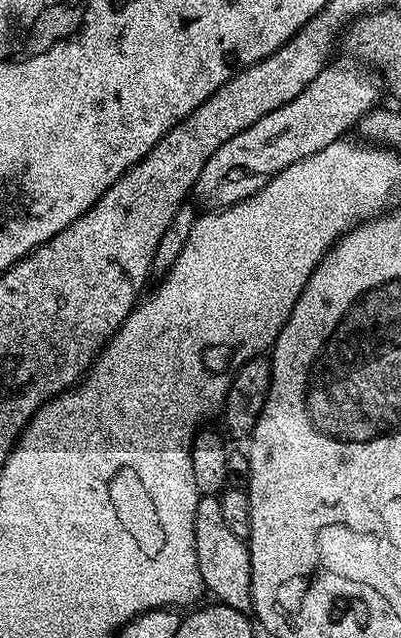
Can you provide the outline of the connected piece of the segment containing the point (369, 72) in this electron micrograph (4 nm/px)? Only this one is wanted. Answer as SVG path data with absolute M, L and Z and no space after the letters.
M331 61L322 69L320 76L316 76L316 80L312 80L312 84L308 84L308 88L300 92L300 96L276 108L276 112L268 112L268 116L260 116L256 124L232 136L228 144L220 144L220 148L216 148L212 156L208 156L208 164L204 164L204 172L200 172L194 185L192 194L195 199L198 197L197 205L210 212L227 210L232 204L252 196L258 190L263 190L275 176L284 172L284 168L308 156L319 154L324 148L333 146L339 141L345 135L342 134L345 130L352 130L367 111L375 109L377 102L374 101L378 98L378 86L380 87L375 71L365 64L355 62Z

